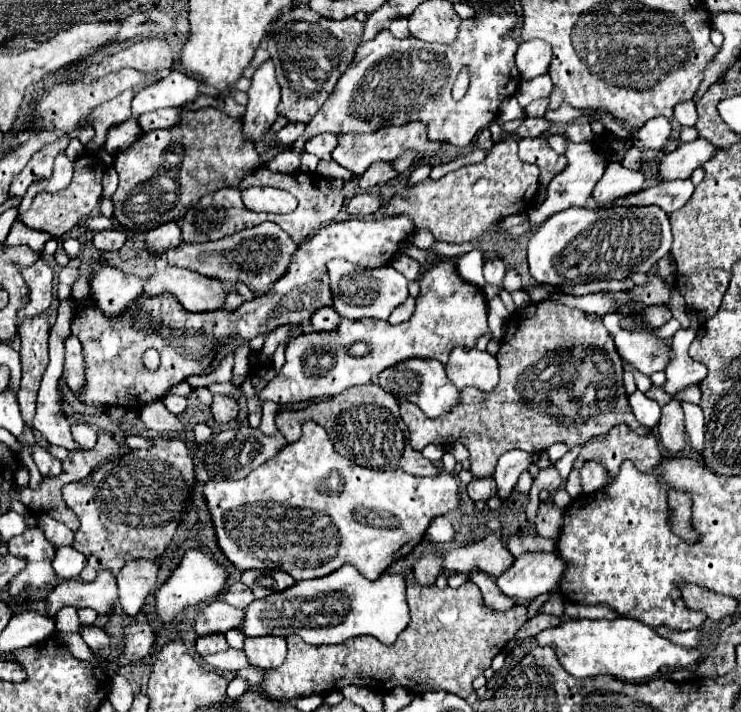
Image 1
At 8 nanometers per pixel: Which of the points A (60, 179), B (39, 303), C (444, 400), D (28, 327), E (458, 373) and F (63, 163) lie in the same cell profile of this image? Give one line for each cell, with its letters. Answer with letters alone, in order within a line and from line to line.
A F
B
C
D
E

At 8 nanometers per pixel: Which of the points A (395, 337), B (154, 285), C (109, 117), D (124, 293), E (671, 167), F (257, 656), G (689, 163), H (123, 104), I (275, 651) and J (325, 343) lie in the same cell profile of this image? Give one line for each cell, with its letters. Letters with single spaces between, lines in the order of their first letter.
A J
B
C H
D
E G
F I

